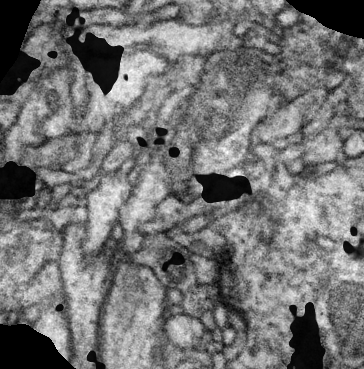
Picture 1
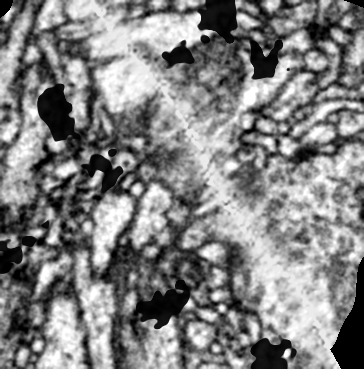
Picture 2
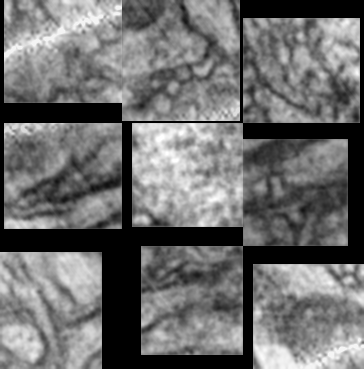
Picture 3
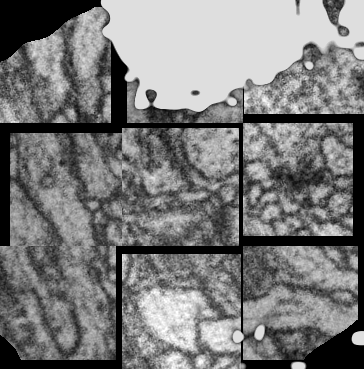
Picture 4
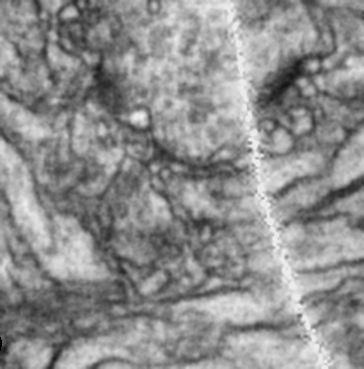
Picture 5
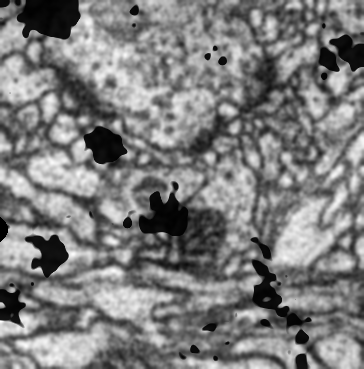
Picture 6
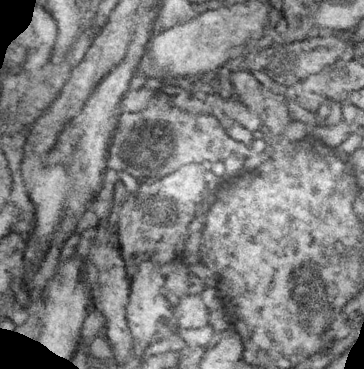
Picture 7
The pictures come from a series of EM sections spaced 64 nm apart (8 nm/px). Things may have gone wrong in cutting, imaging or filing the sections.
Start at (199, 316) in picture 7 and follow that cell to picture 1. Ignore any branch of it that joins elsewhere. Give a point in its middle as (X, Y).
(184, 331)

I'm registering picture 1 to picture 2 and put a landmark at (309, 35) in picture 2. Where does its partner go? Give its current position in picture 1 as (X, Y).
(324, 52)

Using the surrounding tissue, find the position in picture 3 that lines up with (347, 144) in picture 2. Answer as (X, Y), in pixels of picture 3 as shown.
(326, 56)

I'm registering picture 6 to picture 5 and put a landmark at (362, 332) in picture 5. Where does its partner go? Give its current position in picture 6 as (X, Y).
(0, 340)

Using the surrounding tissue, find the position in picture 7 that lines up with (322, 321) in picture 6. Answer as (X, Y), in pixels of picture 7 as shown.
(110, 2)

